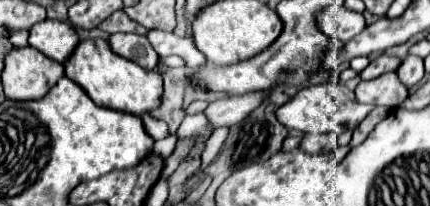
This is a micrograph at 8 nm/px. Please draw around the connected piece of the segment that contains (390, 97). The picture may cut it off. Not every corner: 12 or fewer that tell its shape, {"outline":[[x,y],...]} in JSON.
{"outline":[[395,72],[359,82],[355,100],[385,106],[403,104],[409,90]]}

